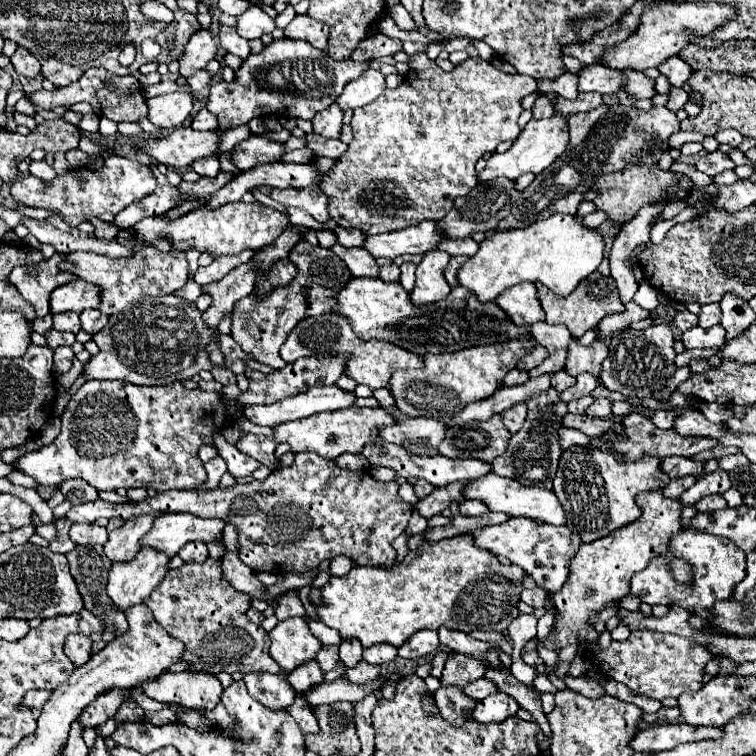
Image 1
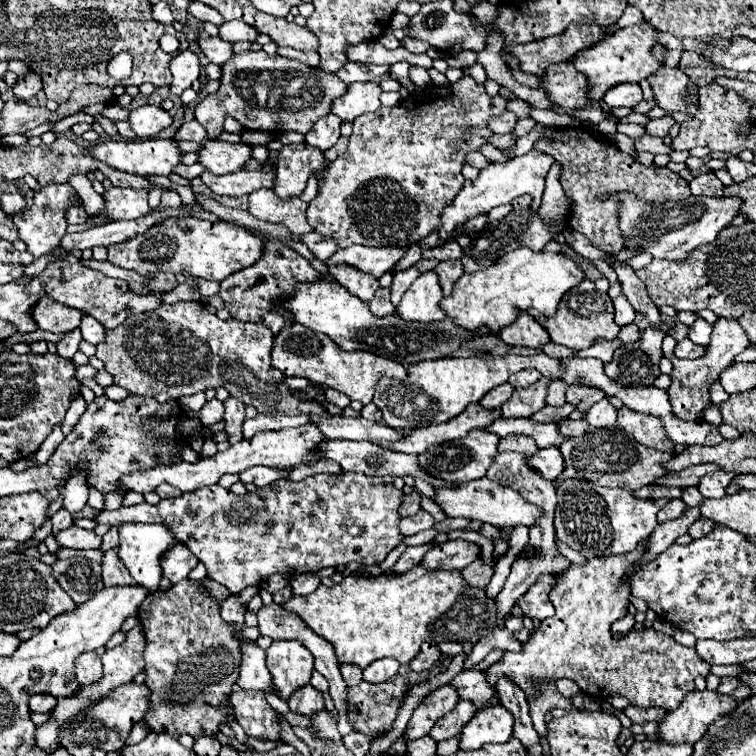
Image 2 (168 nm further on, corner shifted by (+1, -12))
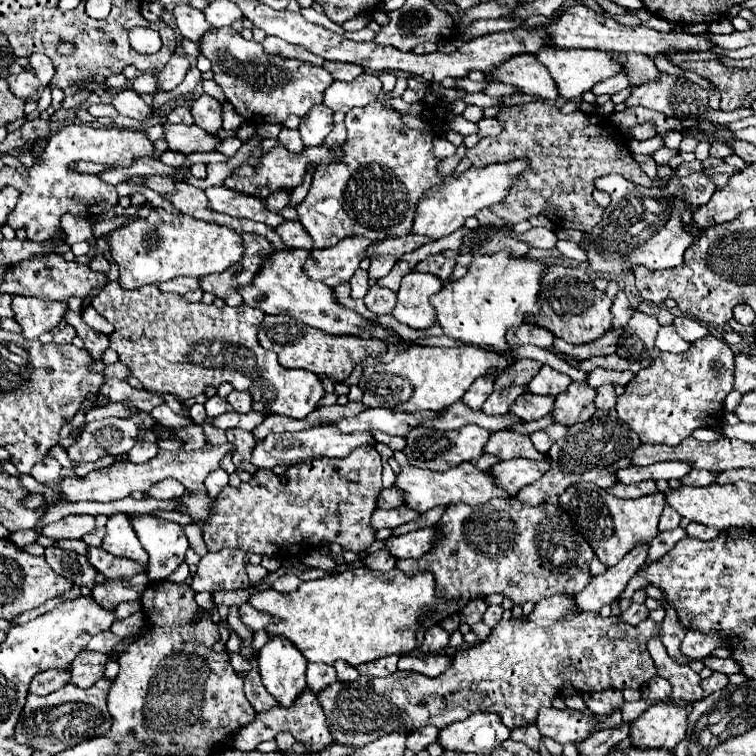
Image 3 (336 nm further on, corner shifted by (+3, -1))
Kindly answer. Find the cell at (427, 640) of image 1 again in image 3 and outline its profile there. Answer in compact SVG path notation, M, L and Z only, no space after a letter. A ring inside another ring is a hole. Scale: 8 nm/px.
M435 627L435 629L427 629L425 633L425 639L423 639L423 645L419 647L419 651L423 655L429 655L429 653L437 653L441 649L445 649L449 643L449 633L445 633L441 627Z

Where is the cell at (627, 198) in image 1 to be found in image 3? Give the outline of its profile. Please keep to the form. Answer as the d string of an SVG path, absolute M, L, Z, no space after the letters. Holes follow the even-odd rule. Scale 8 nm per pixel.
M545 101L503 107L497 119L503 125L503 131L497 137L483 137L475 147L467 149L467 157L473 161L473 167L485 167L497 161L509 161L527 157L531 169L515 181L509 197L491 205L489 209L505 219L509 225L525 221L531 215L543 213L557 227L579 229L591 233L603 219L603 207L593 199L593 181L601 175L619 173L629 181L643 187L667 187L669 179L649 179L641 167L631 157L625 135L609 125L609 119L603 115L575 111L563 115L557 107Z

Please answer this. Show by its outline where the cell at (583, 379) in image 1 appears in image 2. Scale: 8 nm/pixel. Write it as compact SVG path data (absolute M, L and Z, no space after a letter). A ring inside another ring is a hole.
M563 404L563 406L559 406L559 408L555 408L555 406L545 406L545 408L541 408L537 414L533 414L531 420L535 420L535 422L559 422L559 420L567 418L573 410L575 410L575 406L571 406L571 404Z

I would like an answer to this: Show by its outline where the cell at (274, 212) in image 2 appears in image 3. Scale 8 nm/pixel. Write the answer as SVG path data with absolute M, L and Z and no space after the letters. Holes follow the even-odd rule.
M225 185L209 187L209 189L205 189L205 195L209 197L211 209L227 213L231 217L245 217L245 219L261 221L269 227L279 227L285 221L281 213L269 211L267 201L257 195L247 195L247 193L229 189Z

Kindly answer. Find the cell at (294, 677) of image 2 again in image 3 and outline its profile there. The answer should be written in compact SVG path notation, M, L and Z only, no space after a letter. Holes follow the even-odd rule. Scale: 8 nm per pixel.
M285 637L269 639L257 655L259 673L265 689L279 701L279 705L293 705L295 697L305 687L307 659Z

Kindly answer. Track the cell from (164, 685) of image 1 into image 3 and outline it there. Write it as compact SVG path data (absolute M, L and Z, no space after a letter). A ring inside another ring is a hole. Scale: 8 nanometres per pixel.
M101 677L93 687L87 689L81 689L69 681L65 687L45 697L29 693L23 709L23 717L15 729L15 741L21 741L23 745L31 745L37 751L47 751L55 755L91 737L105 735L111 729L111 721L113 721L107 711L107 691L111 683L113 679ZM91 707L95 707L97 711L93 711Z

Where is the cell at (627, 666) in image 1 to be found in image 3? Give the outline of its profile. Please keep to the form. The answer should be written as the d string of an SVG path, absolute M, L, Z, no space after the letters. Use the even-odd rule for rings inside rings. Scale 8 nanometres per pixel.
M553 595L553 597L549 597L549 599L539 601L539 603L535 605L535 609L533 609L529 615L525 615L525 617L521 615L521 617L517 617L517 619L511 617L509 621L505 621L505 619L499 621L499 625L491 631L491 637L487 637L485 641L473 645L471 649L459 651L459 653L453 657L453 665L451 665L445 673L441 673L439 677L435 677L435 679L429 679L427 675L415 673L415 671L395 671L393 675L387 675L387 677L381 677L381 679L359 677L357 681L335 681L335 683L331 683L327 689L319 691L319 703L323 705L323 711L327 713L327 723L329 723L329 729L331 729L331 733L333 733L335 743L347 743L347 745L353 745L353 747L363 747L363 745L367 745L367 743L371 743L371 741L375 741L375 739L379 739L379 737L391 733L393 729L403 727L403 725L407 725L409 731L421 729L421 727L425 727L425 725L435 725L435 727L443 729L443 727L447 727L449 723L461 721L461 719L469 717L469 715L475 713L475 711L489 711L489 713L495 711L495 713L501 715L503 723L505 723L509 729L515 729L515 727L521 727L521 725L525 725L525 723L535 721L537 711L539 711L541 707L549 707L549 705L551 705L551 699L553 699L555 695L561 693L561 685L563 685L565 681L569 681L569 683L571 683L577 691L581 691L581 693L595 693L595 691L627 689L627 687L629 687L629 689L641 689L649 679L653 679L653 677L657 675L657 667L655 667L655 663L653 663L653 659L651 659L649 651L647 651L647 641L649 641L651 637L659 637L659 633L661 633L660 624L654 622L651 618L647 618L634 627L628 623L619 622L617 617L601 617L601 615L595 613L595 611L579 611L579 609L575 609L575 607L577 607L577 605L575 605L575 597L573 597L573 595Z

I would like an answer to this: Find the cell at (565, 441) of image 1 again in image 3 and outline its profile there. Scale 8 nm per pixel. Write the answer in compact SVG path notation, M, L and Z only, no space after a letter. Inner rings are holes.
M545 453L543 459L539 461L525 457L513 457L509 461L501 461L499 465L495 465L495 469L491 469L491 473L499 477L499 485L503 485L503 489L507 489L511 495L517 495L521 487L537 481L549 469L551 469L551 457L549 453Z

